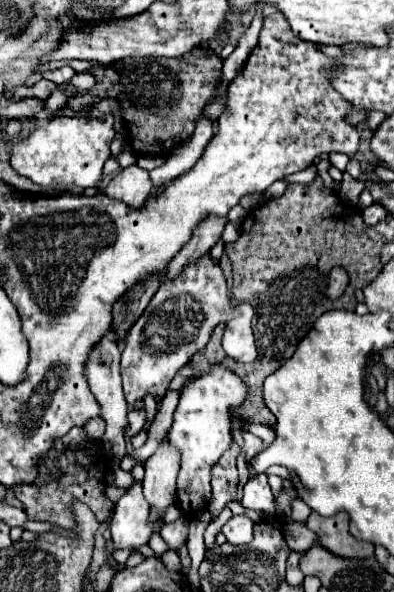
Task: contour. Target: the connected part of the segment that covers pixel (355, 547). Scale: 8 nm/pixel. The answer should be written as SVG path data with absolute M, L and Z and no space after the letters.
M310 513L306 527L318 535L318 543L344 559L368 559L374 555L374 545L358 541L348 531L348 513L336 513L332 517L322 517Z

